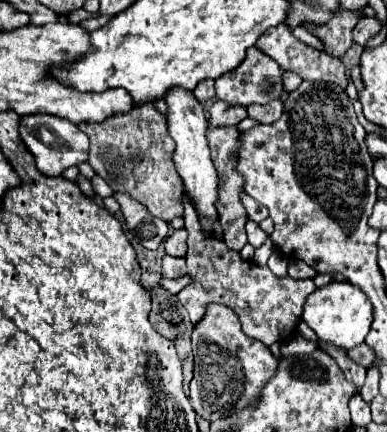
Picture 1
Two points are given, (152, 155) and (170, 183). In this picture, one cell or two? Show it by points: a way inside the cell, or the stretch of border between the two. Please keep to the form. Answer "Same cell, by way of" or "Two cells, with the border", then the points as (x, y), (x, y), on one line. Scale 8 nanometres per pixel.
Same cell, by way of (158, 161), (164, 185)

